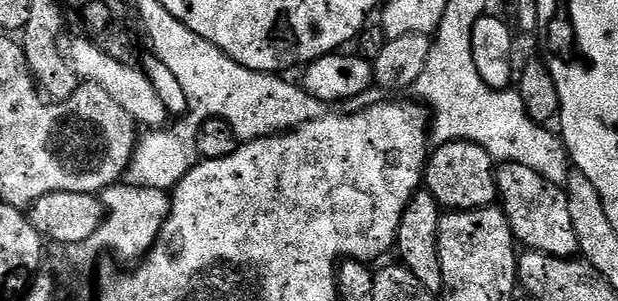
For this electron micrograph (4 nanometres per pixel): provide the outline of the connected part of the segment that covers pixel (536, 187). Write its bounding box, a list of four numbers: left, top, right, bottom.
[497,163,579,259]

